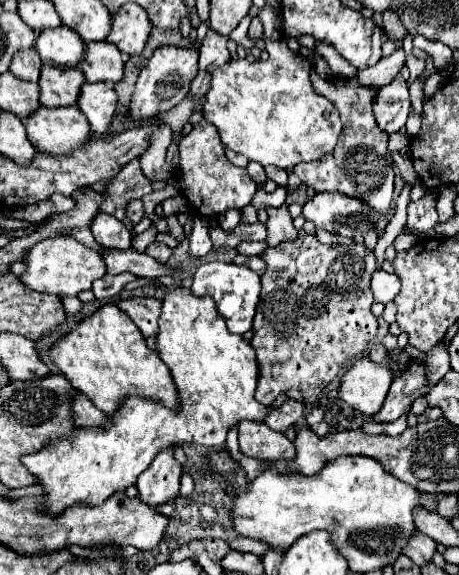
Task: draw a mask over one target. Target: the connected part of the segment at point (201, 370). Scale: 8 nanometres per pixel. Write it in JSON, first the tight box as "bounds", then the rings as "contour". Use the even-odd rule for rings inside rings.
{"bounds":[21,288,271,514],"contour":[[[175,288],[163,298],[159,334],[157,334],[157,350],[159,350],[161,360],[169,366],[173,380],[177,384],[181,404],[183,404],[179,410],[167,410],[165,406],[153,400],[131,396],[125,400],[119,412],[115,412],[109,428],[105,430],[77,428],[71,438],[53,442],[41,452],[27,454],[21,458],[21,462],[41,480],[41,486],[45,488],[45,504],[51,514],[63,512],[67,506],[73,506],[79,502],[97,506],[107,496],[111,496],[111,492],[123,492],[127,486],[137,482],[137,476],[143,470],[147,470],[147,466],[153,462],[153,458],[163,448],[169,448],[181,442],[193,442],[193,444],[201,444],[207,448],[223,446],[229,428],[237,426],[241,420],[263,422],[265,416],[269,414],[271,408],[255,400],[255,388],[257,388],[257,378],[259,378],[255,350],[239,334],[231,334],[227,330],[223,316],[217,312],[215,302],[209,296],[199,298],[199,296],[191,296],[187,288]]]}

